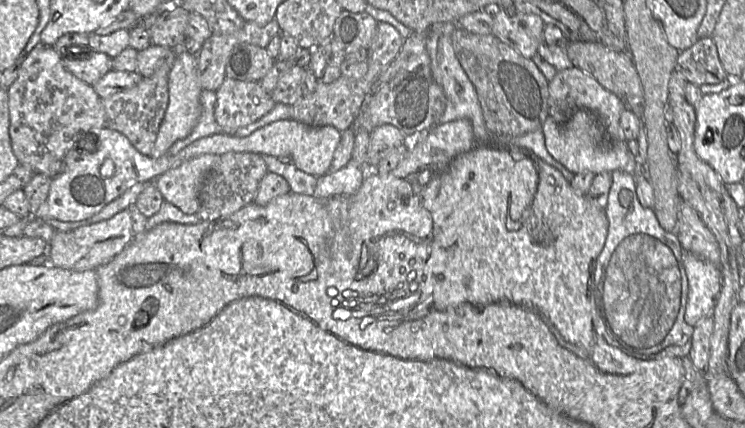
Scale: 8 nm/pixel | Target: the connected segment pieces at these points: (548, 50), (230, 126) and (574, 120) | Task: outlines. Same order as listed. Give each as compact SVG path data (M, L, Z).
M544 24L538 54L557 71L573 67L574 64L567 55L567 44L568 40L560 28L553 24Z
M225 78L216 90L215 120L227 135L245 127L267 113L276 102L259 82Z
M578 110L564 122L556 122L550 115L545 119L542 130L545 146L551 156L569 171L578 174L591 171L595 174L624 170L637 174L636 161L630 153L626 141L612 142L598 117L588 110Z

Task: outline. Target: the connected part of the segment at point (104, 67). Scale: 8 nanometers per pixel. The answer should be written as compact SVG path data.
M88 50L87 54L71 55L62 59L63 66L76 78L88 85L94 85L105 74L113 70L112 58L100 52Z

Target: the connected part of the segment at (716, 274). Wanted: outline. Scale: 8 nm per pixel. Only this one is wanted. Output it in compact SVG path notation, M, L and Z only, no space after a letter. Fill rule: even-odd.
M682 248L682 262L688 279L689 293L685 309L684 320L690 326L695 326L706 317L711 317L714 307L720 295L722 276L720 269L691 252L685 252Z

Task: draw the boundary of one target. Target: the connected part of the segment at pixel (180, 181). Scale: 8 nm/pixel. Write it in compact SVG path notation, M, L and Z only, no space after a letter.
M212 154L192 158L159 176L154 184L165 202L174 205L184 214L195 214L203 179L218 164L219 158Z

